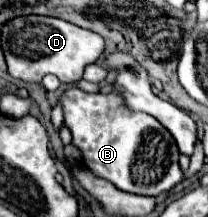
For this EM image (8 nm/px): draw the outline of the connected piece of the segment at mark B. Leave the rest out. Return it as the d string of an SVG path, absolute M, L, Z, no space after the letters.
M69 87L59 95L65 115L65 127L71 131L71 143L81 153L81 163L111 181L117 189L135 195L157 197L169 191L183 179L179 167L179 149L171 133L151 115L131 111L123 97L117 93L85 93L83 89Z

